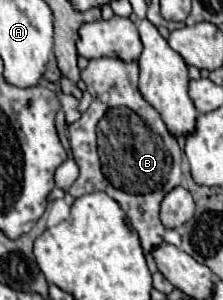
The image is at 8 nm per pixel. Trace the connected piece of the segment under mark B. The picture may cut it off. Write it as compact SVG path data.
M111 57L91 59L89 65L81 71L81 79L87 85L93 101L89 109L81 113L81 119L69 125L69 143L73 159L79 167L79 177L71 185L69 193L73 197L81 197L93 191L109 193L127 213L133 229L139 235L143 253L149 255L153 245L163 243L165 227L159 221L159 205L163 197L181 183L183 153L177 145L177 139L163 123L161 115L141 97L137 89L137 75L139 65L135 61L123 63Z

